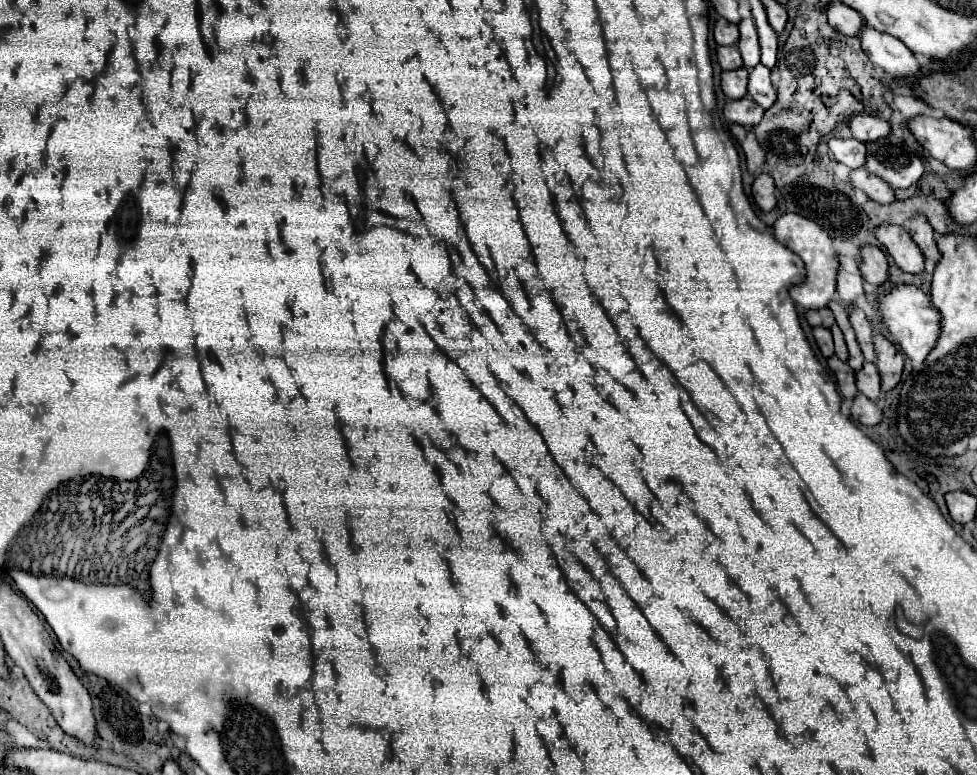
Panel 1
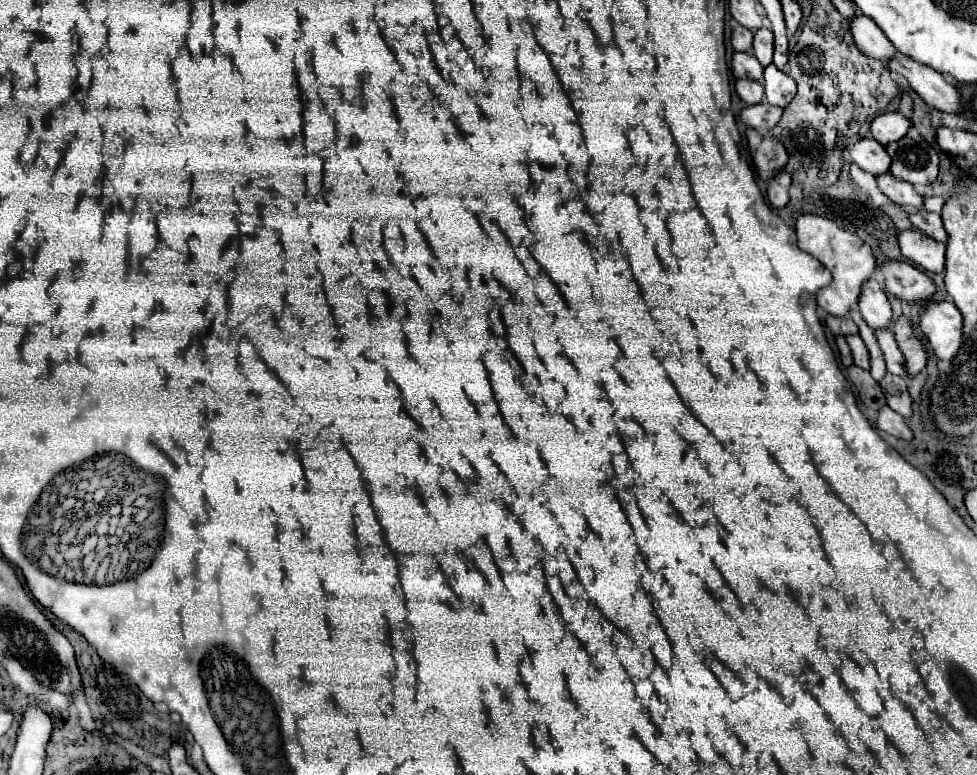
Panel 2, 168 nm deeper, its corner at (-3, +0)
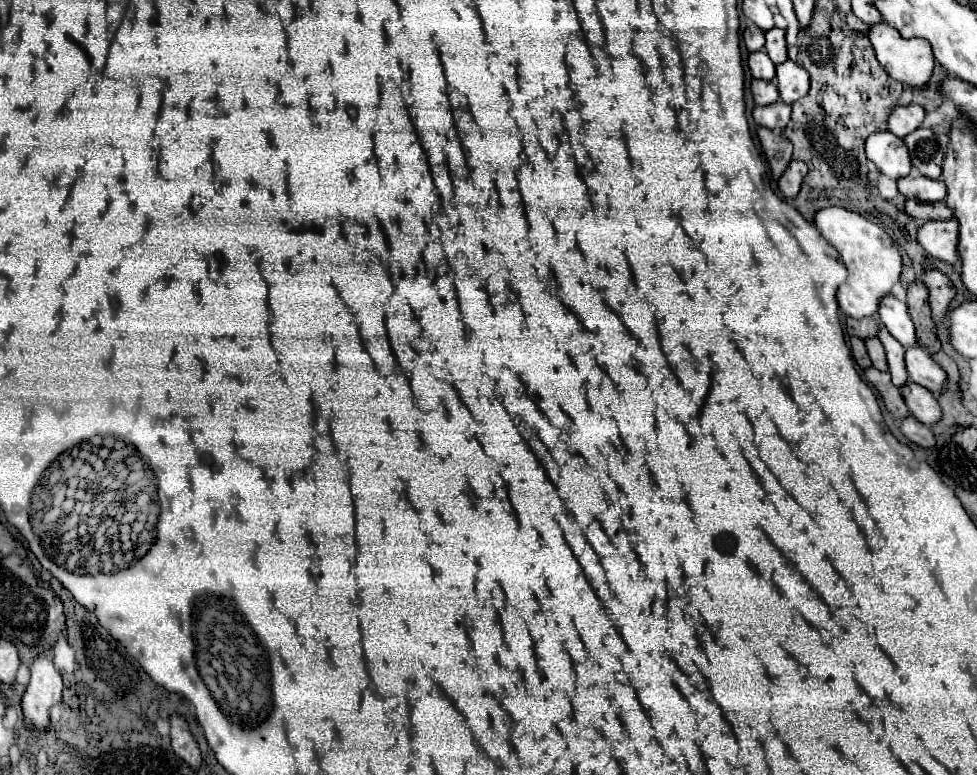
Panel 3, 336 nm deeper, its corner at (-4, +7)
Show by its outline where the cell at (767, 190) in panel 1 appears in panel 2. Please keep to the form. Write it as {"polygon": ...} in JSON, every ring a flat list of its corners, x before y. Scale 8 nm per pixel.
{"polygon":[[781,172,773,182,767,184,767,198,773,208,783,208,787,206,787,196,789,196,789,186,791,186,791,174]]}

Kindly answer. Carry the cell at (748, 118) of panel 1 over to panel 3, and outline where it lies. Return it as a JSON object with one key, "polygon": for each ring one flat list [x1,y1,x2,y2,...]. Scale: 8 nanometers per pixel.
{"polygon":[[776,101,772,105,756,105,752,111,752,117,758,125,768,127,768,129,784,129,786,123,790,121,790,105]]}

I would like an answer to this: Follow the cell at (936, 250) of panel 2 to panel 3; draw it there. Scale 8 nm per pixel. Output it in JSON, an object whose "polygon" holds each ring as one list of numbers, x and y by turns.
{"polygon":[[928,221,918,229,916,235,920,247,934,259,956,263,956,243,958,243,958,223,950,221]]}

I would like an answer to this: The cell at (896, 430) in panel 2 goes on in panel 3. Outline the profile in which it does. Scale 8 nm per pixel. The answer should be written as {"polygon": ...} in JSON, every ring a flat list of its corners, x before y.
{"polygon":[[912,415,906,419,900,419,900,431,916,445,920,447,934,447,934,435,930,431,930,427,926,427,924,423,916,421]]}

